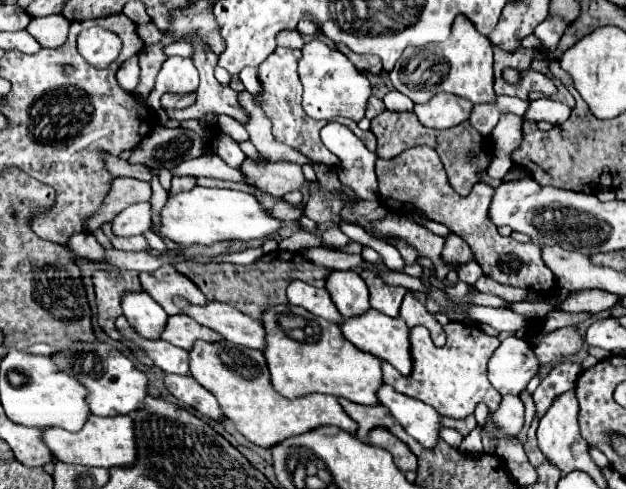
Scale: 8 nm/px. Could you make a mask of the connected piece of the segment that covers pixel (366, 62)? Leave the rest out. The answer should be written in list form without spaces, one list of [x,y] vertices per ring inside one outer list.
[[[336,44],[336,48],[346,54],[350,58],[350,62],[360,70],[360,72],[372,72],[372,74],[380,74],[382,72],[382,60],[378,56],[366,56],[366,54],[354,54],[352,50],[348,50],[344,44]]]

